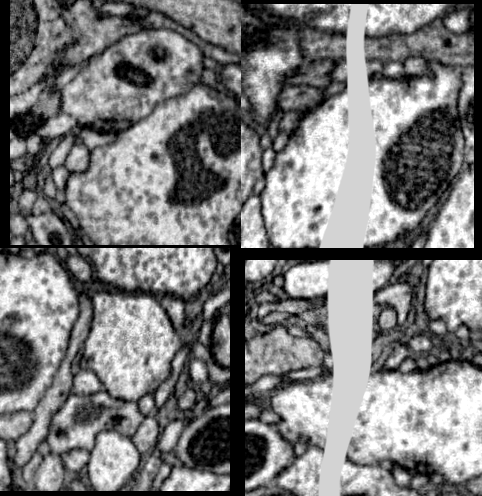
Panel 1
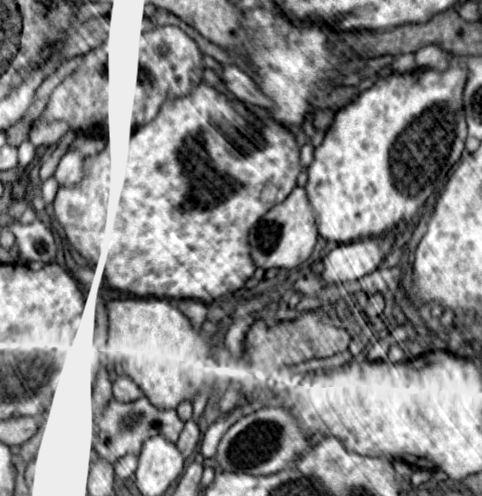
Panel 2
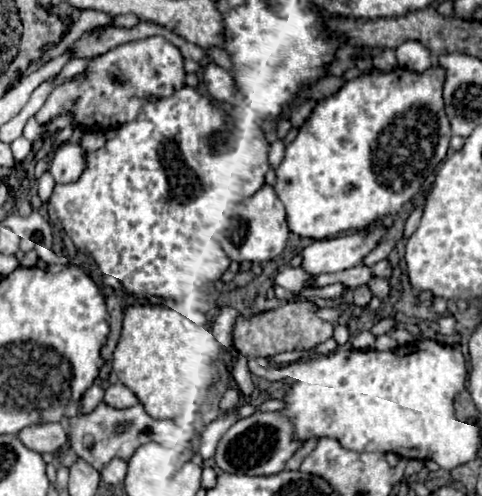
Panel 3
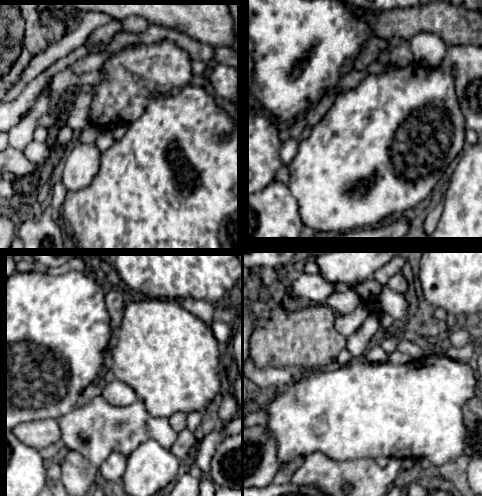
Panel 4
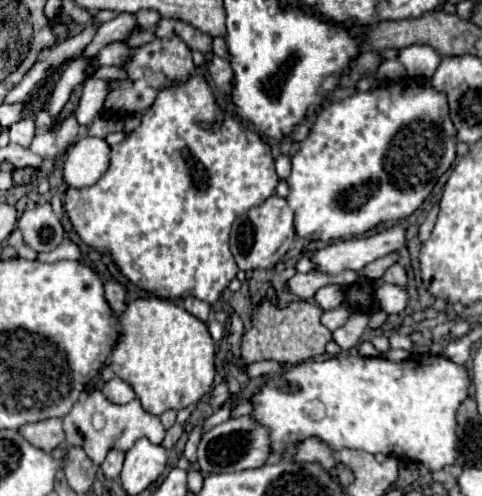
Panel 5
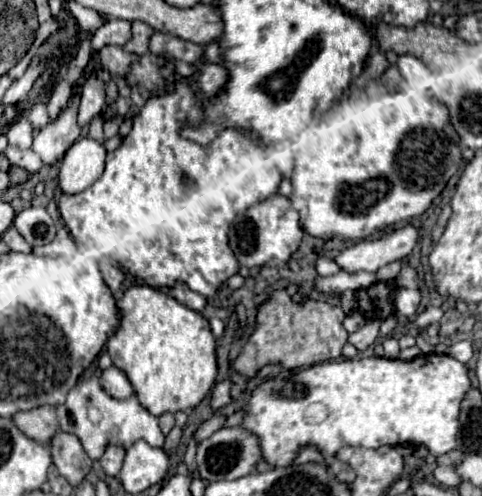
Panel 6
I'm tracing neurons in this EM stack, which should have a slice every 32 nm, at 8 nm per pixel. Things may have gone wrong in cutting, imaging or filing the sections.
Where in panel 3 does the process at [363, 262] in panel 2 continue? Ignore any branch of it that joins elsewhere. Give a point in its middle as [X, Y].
[341, 252]

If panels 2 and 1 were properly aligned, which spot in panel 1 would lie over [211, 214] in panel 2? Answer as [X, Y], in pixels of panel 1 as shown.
[198, 207]

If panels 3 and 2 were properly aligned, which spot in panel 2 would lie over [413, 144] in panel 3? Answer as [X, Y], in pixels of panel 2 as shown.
[429, 146]

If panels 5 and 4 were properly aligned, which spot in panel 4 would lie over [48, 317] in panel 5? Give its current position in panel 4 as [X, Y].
[55, 328]

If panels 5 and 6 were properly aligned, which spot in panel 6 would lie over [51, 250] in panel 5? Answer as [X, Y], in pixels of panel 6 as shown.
[46, 245]

